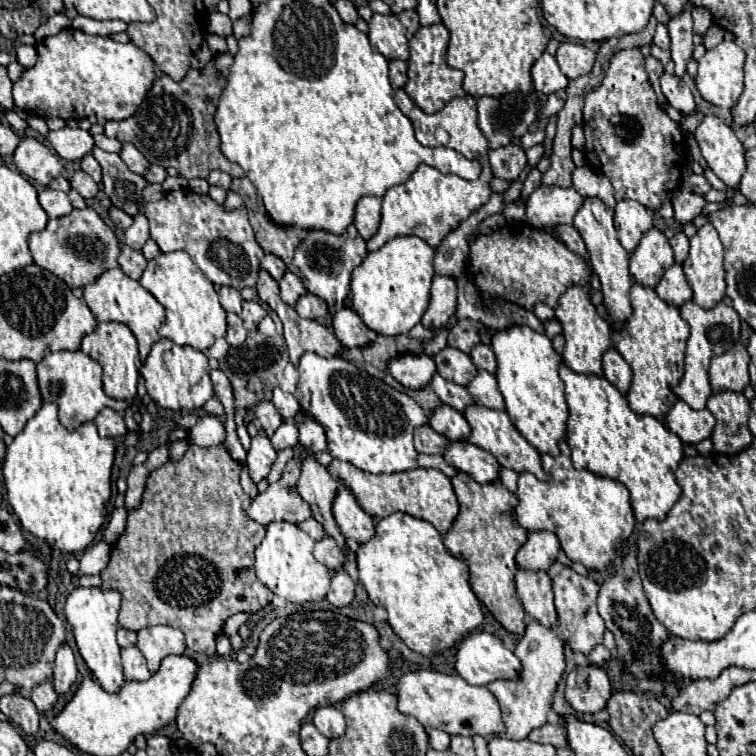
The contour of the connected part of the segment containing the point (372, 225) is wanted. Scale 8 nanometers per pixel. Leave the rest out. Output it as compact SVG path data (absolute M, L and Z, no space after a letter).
M362 197L358 201L354 225L364 239L370 239L376 233L376 229L380 225L380 211L382 211L380 197Z

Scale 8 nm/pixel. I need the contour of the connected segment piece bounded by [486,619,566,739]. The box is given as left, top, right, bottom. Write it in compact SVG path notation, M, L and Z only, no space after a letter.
M528 619L526 633L522 641L514 649L516 655L522 659L522 679L518 683L510 681L492 681L486 687L492 691L496 701L500 703L502 709L502 721L506 725L504 733L498 733L500 737L506 739L526 739L528 733L536 727L546 725L548 713L552 709L552 697L556 691L556 685L564 673L564 641L560 639L556 627L546 629L534 619Z

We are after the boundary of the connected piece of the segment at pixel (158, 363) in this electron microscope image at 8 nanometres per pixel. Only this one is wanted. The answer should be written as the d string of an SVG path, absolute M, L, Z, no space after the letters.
M160 339L152 345L152 351L142 367L142 377L146 379L146 391L148 395L164 409L172 411L194 411L200 409L212 395L212 383L208 375L208 357L202 351L196 351L192 347L180 347L172 343L170 339Z

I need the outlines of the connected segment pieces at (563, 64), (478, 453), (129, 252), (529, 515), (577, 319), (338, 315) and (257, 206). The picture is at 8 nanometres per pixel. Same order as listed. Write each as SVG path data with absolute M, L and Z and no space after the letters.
M560 43L556 51L558 67L570 81L590 73L594 59L596 59L596 53L580 43Z
M468 441L450 443L444 459L458 471L468 473L478 483L494 483L500 479L500 463L496 457Z
M122 245L122 255L120 255L120 269L132 277L132 279L140 279L142 273L144 273L144 267L146 267L146 259L142 255L142 251L136 251L136 249L130 249L128 245Z
M560 443L560 457L542 455L542 467L552 473L554 481L538 481L532 473L518 477L516 519L526 531L548 529L556 533L562 551L570 561L582 563L586 569L604 571L618 555L618 549L634 533L636 519L630 505L630 491L608 477L594 475L586 469L578 471L570 459L568 443Z
M568 287L568 291L560 297L560 305L556 307L556 317L562 323L566 347L564 347L564 365L576 373L584 375L602 375L602 355L612 345L610 339L610 323L596 315L594 305L588 299L588 287Z
M340 309L332 317L332 327L334 335L346 349L356 349L356 347L366 347L370 345L378 335L368 329L358 313L354 309Z
M232 179L232 191L236 191L238 195L242 195L248 215L250 215L250 223L254 227L256 239L260 243L260 247L264 249L264 253L272 253L276 257L280 257L286 265L290 265L290 259L294 257L294 249L300 245L300 241L304 239L306 231L298 229L298 227L282 227L276 225L264 205L260 195L256 193L256 187L246 179Z

